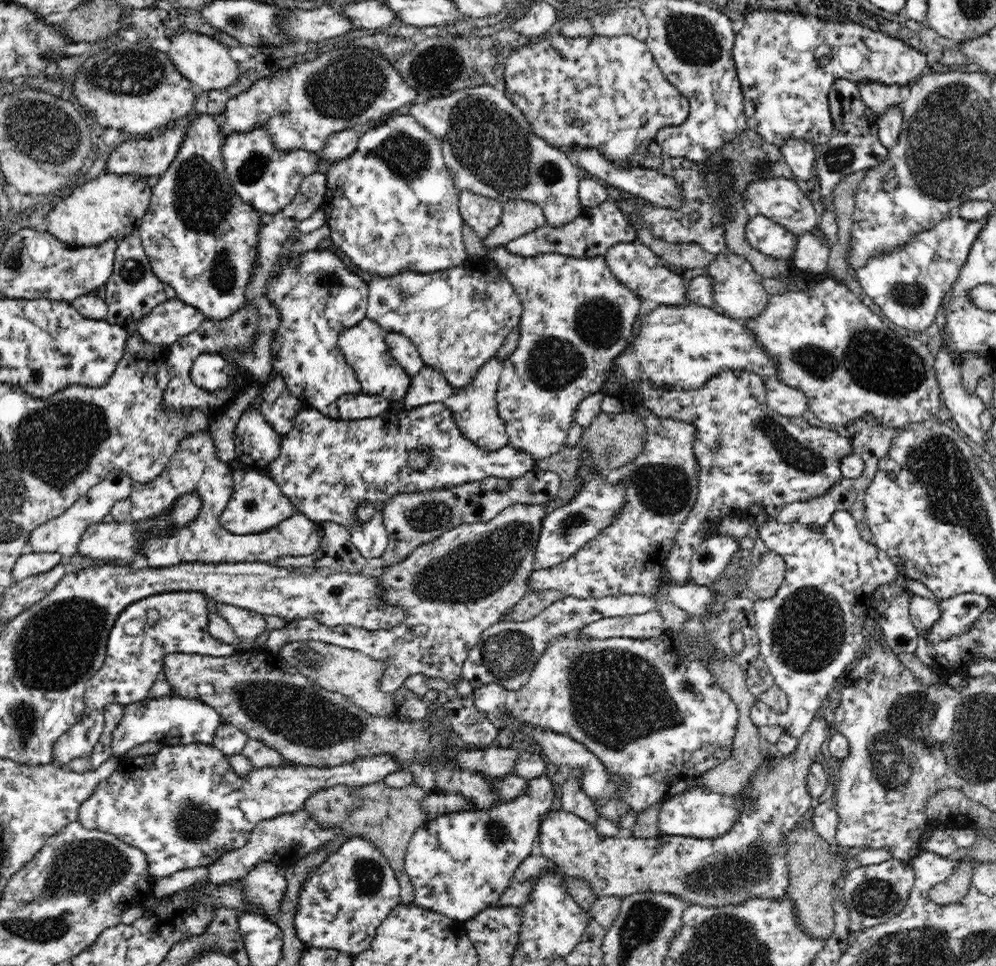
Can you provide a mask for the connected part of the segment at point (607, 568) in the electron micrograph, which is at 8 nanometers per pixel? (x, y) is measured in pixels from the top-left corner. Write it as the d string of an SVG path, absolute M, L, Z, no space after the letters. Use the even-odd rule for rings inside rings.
M636 402L631 412L644 422L648 437L640 454L620 467L619 482L626 489L626 504L609 527L603 528L596 538L562 564L532 571L528 580L529 592L556 589L564 592L564 596L589 599L650 595L663 586L659 578L666 570L666 554L699 492L698 463L693 445L696 432L692 424L659 418L644 407L644 402ZM663 428L666 434L659 433Z

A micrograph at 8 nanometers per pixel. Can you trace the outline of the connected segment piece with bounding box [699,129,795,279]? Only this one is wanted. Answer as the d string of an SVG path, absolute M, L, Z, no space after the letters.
M744 129L739 135L735 136L730 143L724 144L722 148L715 150L700 165L700 176L703 176L703 186L701 189L710 198L714 206L714 214L722 223L725 230L725 243L728 250L740 256L752 264L754 270L764 279L777 279L780 276L787 276L793 261L788 259L778 259L768 257L757 251L746 241L745 228L749 221L748 212L744 205L744 193L754 180L768 180L771 178L795 179L792 169L785 161L780 147L772 144L757 132Z

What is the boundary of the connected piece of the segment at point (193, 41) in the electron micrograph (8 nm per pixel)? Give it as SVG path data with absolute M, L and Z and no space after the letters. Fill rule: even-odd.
M184 32L171 37L169 41L167 55L176 70L202 90L223 90L238 78L238 68L242 65L230 57L228 47L218 39L216 41L198 32Z

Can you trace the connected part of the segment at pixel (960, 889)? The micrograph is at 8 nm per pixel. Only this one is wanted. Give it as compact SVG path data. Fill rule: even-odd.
M958 862L952 876L929 890L930 899L940 907L960 902L968 894L971 885L972 868L970 862Z

